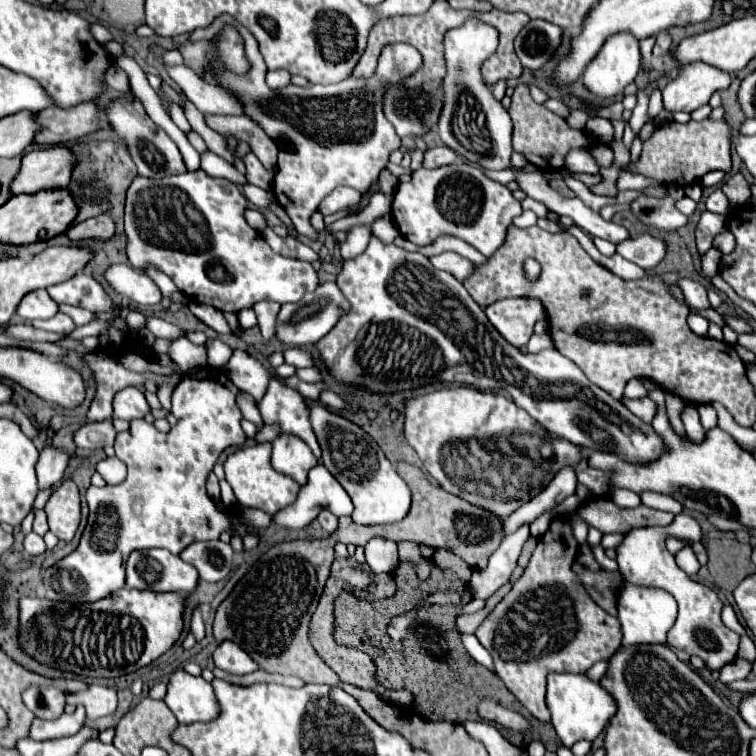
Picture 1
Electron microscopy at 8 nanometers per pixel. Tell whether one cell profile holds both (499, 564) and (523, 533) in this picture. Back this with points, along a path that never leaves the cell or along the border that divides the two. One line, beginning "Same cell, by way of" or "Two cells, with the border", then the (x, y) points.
Same cell, by way of (500, 557)

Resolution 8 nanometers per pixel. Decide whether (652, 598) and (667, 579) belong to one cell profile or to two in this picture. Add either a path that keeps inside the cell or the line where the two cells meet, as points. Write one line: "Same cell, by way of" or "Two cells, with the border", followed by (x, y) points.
Two cells, with the border (624, 581), (636, 585), (637, 588), (662, 588), (674, 597), (677, 603), (677, 617), (674, 626), (668, 631), (667, 644)

